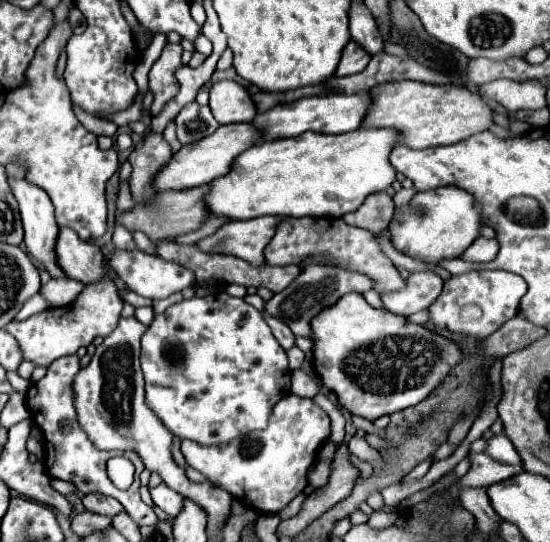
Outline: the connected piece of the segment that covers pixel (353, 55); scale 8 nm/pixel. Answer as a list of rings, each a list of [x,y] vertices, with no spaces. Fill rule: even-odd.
[[[349,42],[343,50],[343,56],[341,56],[341,62],[337,66],[337,72],[335,76],[351,76],[351,74],[357,74],[361,70],[365,70],[365,66],[369,64],[371,56],[357,44],[357,42]]]

